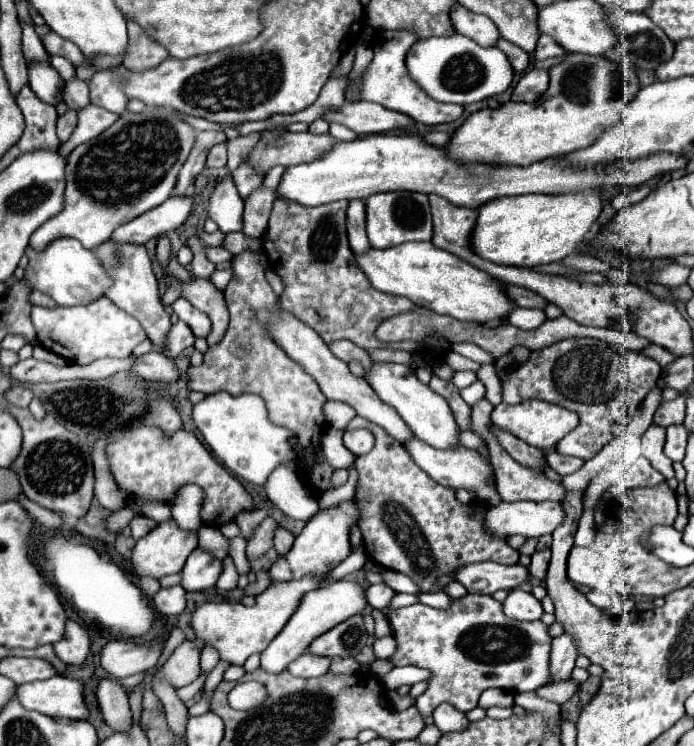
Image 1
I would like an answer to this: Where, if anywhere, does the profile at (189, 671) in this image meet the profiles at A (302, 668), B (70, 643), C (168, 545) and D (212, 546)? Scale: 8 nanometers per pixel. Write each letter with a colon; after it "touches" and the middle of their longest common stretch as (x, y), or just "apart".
A: apart
B: apart
C: apart
D: apart

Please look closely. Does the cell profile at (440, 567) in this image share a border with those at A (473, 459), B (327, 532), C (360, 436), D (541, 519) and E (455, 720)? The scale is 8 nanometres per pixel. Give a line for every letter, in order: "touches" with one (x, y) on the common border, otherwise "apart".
A: touches (424, 470)
B: touches (357, 510)
C: touches (371, 432)
D: touches (486, 529)
E: apart

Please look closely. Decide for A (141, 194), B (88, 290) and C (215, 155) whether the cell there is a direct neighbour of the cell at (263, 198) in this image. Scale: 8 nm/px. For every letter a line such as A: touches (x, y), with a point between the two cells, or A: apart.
A: apart
B: apart
C: apart

